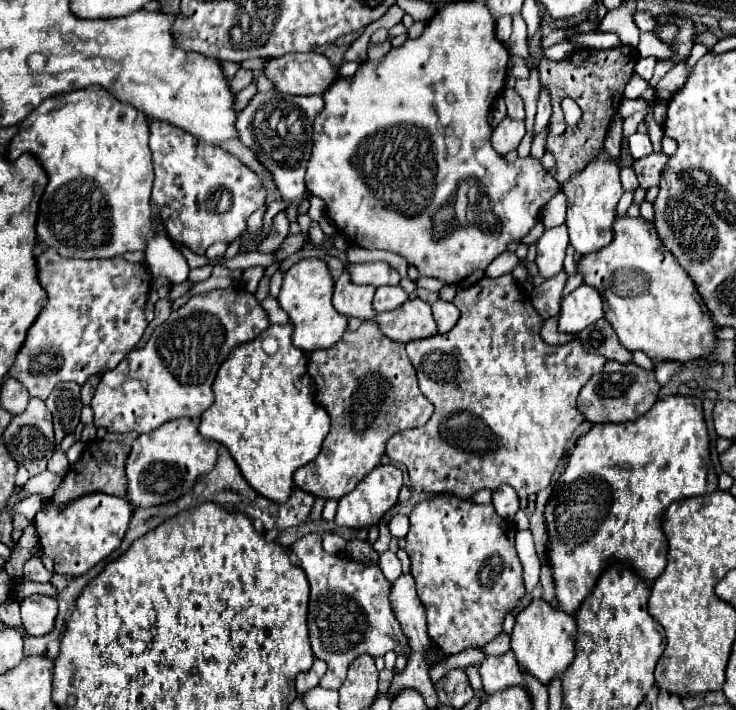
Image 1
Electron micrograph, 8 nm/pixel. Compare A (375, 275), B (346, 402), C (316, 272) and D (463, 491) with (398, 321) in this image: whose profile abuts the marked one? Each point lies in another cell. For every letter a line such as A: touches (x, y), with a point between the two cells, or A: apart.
A: apart
B: touches (386, 335)
C: apart
D: touches (423, 339)

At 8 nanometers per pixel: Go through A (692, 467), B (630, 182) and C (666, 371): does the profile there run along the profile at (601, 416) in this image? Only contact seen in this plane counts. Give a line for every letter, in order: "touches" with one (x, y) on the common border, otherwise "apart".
A: touches (627, 421)
B: apart
C: touches (656, 379)

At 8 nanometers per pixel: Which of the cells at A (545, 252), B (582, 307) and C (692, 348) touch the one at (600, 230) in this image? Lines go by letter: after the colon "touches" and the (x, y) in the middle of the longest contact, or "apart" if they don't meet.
A: touches (567, 232)
B: apart
C: touches (605, 245)

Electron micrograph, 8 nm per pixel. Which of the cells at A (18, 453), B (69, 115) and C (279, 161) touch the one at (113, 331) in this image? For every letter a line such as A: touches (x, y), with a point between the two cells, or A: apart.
A: touches (38, 397)
B: touches (81, 258)
C: apart

